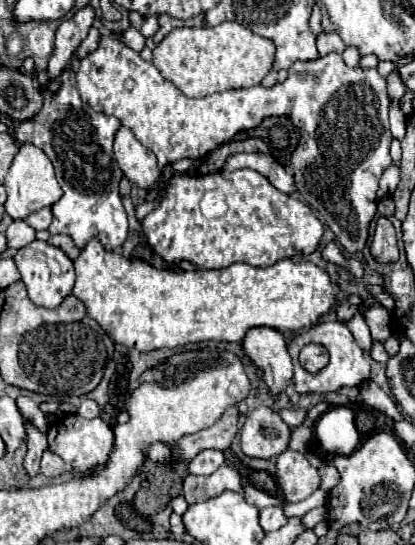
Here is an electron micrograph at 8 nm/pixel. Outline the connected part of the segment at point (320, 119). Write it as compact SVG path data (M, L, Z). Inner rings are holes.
M115 33L103 35L97 51L81 59L79 69L79 93L85 103L91 105L97 113L117 117L133 135L157 155L159 167L175 163L179 159L201 159L217 149L223 143L232 140L235 133L255 129L265 117L287 115L293 125L301 131L297 151L291 157L291 167L295 171L295 185L303 199L317 209L327 221L329 229L335 233L335 239L347 253L363 251L369 237L369 223L377 209L377 187L379 177L391 165L389 145L391 131L387 129L387 83L377 73L377 69L349 69L343 63L343 57L329 53L315 61L297 61L289 69L285 83L277 83L271 89L255 85L251 89L233 89L223 93L213 93L207 97L191 99L179 93L171 81L163 79L161 73L153 67L151 61L143 61L141 55L127 45L123 45Z

